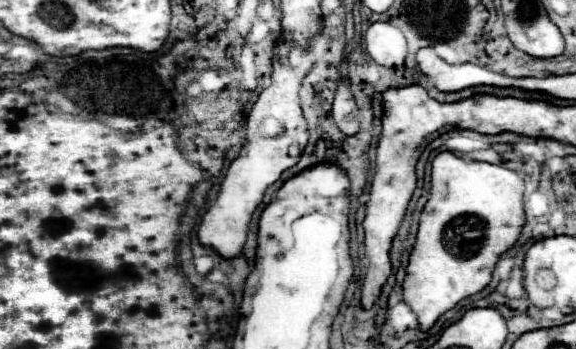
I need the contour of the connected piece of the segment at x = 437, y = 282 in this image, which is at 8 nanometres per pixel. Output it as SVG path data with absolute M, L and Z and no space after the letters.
M453 152L437 154L431 166L431 192L419 216L419 230L403 280L403 300L417 314L423 332L427 332L443 312L451 310L463 298L481 292L491 282L491 272L499 256L515 246L525 224L525 184L517 172L487 162L467 162Z

